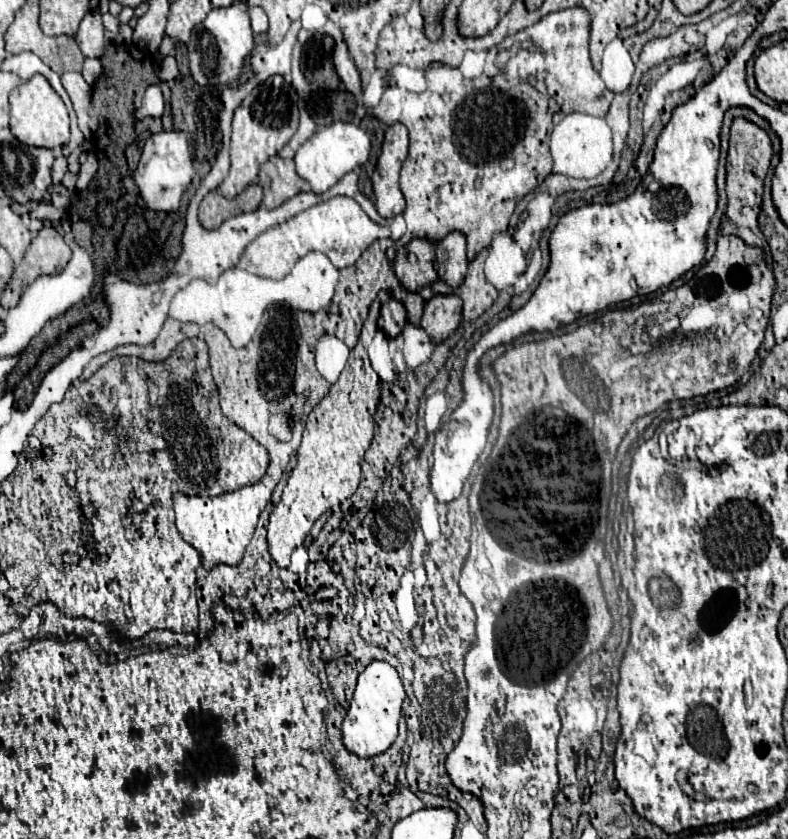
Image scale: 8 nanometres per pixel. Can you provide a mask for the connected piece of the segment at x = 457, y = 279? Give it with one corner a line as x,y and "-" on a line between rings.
454,231
436,245
436,271
438,277
452,289
460,287
466,275
466,239

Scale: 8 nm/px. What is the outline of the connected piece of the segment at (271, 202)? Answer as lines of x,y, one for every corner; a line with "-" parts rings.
272,157
260,167
258,185
264,189
262,205
266,209
276,209
290,197
304,191
304,181
294,171
292,159

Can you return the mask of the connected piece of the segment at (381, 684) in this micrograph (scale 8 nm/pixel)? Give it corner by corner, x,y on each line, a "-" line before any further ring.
372,661
360,675
350,703
350,709
342,723
344,747
360,759
370,759
384,753
398,735
398,721
402,713
402,701
406,693
396,669
384,661

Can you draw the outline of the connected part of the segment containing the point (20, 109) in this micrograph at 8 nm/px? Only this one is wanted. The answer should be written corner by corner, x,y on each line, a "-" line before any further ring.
34,75
30,81
22,83
10,93
10,131
18,141
32,147
56,149
64,147
70,139
70,119
64,101
50,87
46,77

